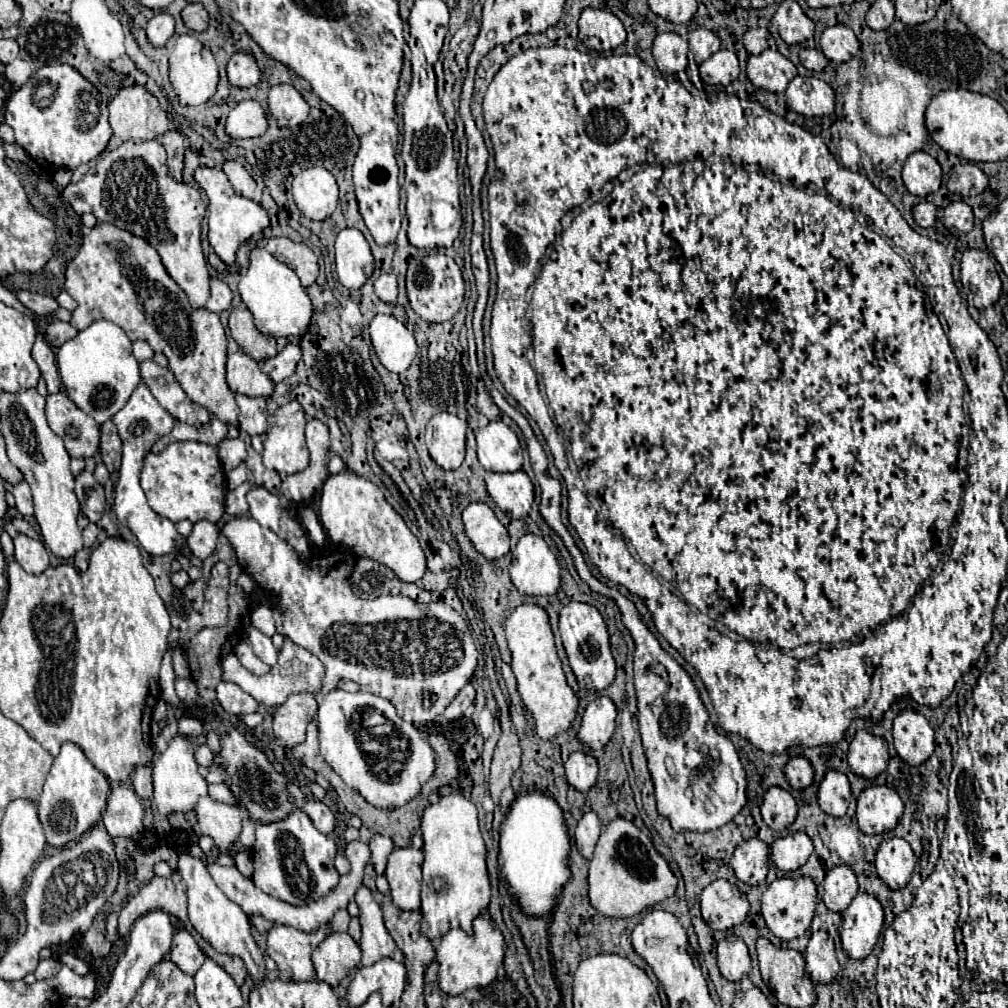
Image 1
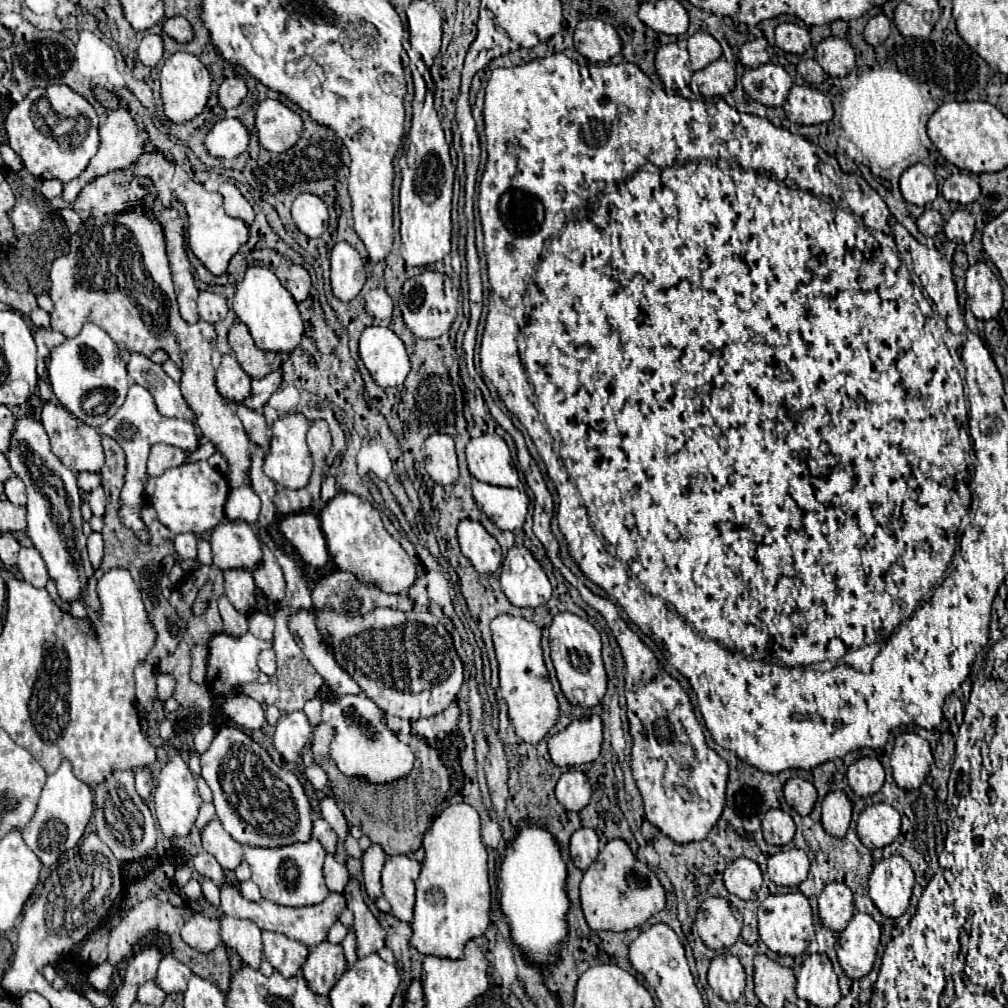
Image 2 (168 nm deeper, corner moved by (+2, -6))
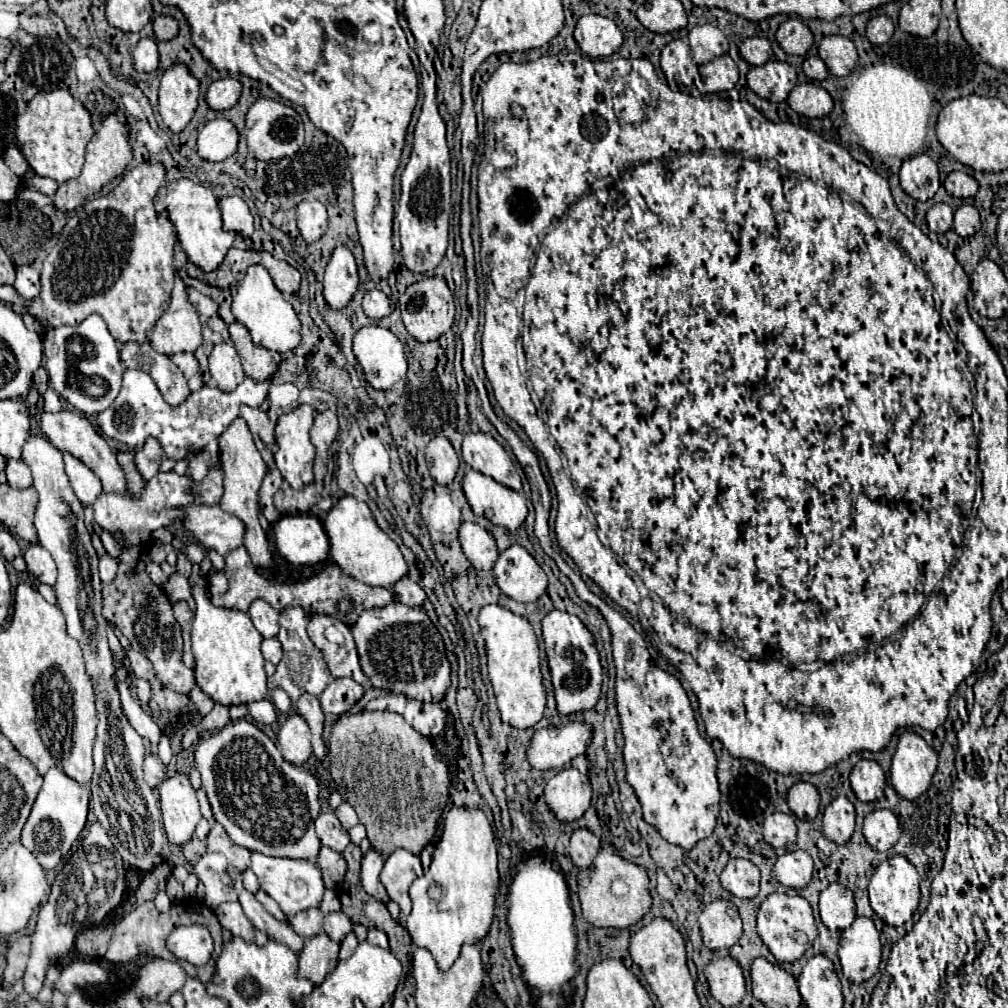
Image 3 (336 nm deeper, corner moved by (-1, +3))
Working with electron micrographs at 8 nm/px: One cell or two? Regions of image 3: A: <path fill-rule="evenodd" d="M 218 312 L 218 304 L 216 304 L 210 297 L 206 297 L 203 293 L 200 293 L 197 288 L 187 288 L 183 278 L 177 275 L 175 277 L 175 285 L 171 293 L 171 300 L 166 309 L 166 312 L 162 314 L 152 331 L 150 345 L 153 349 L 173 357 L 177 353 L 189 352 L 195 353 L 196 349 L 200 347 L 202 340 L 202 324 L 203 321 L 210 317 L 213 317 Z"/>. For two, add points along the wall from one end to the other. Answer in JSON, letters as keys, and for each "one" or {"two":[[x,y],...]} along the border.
{"A":{"two":[[187,288],[187,300],[202,322]]}}

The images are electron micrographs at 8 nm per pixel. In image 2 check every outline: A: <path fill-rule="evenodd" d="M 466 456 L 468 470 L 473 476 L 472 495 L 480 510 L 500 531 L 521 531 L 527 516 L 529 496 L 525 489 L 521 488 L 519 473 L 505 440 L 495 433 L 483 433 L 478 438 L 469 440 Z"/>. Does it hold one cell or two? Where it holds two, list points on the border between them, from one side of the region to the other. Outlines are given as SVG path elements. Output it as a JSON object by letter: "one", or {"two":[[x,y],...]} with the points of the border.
{"A":{"two":[[473,477],[495,485],[520,487]]}}

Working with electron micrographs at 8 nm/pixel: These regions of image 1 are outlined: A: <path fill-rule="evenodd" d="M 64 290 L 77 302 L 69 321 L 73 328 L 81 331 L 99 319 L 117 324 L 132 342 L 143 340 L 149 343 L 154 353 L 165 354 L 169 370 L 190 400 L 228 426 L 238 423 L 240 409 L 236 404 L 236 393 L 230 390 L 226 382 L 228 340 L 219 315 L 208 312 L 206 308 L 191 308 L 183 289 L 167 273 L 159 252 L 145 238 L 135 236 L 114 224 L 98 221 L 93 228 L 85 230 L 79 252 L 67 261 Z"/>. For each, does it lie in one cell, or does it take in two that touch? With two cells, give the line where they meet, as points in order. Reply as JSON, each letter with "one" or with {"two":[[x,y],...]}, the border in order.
{"A":"one"}

